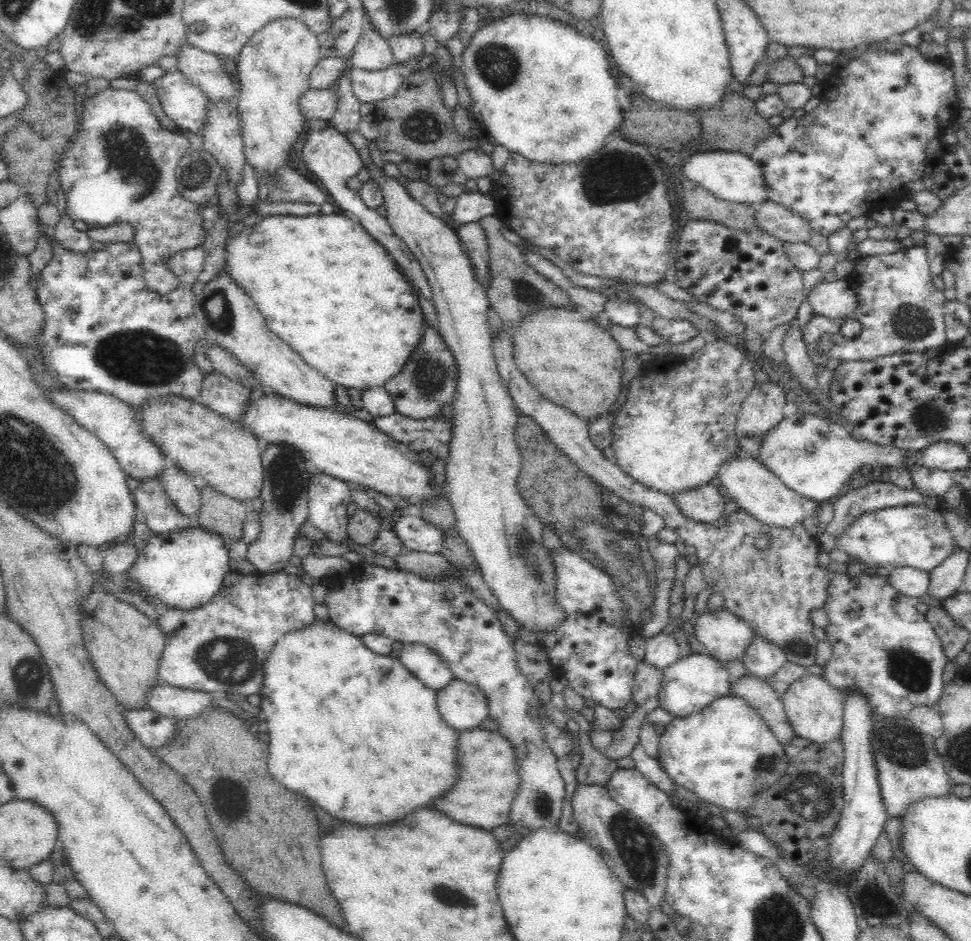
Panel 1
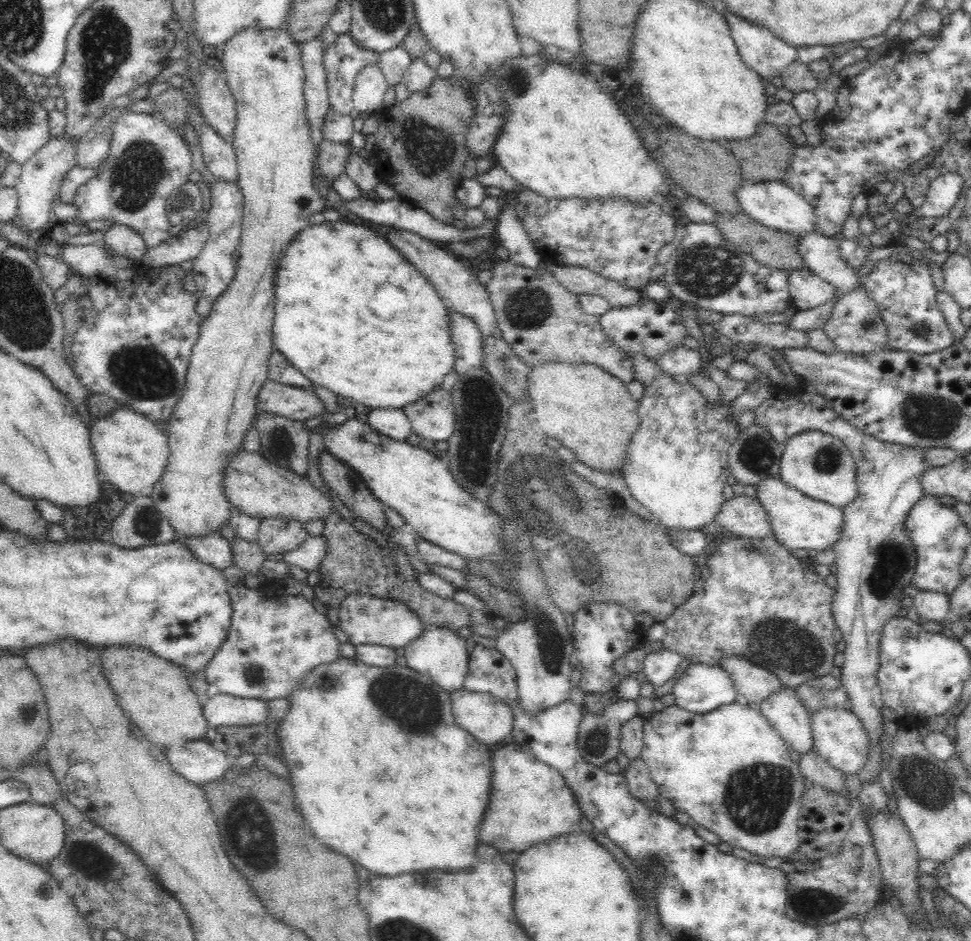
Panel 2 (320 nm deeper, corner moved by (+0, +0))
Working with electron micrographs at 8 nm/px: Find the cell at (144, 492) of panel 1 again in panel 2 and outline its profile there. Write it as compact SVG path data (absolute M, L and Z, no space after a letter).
M220 533L188 537L180 542L186 545L202 562L212 565L219 571L233 566L232 545Z

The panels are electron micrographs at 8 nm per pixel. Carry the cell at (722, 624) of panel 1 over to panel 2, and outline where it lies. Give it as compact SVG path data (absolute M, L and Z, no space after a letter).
M732 655L721 660L721 667L733 680L740 701L748 706L757 707L770 695L779 693L784 684L765 668L750 663L750 659Z

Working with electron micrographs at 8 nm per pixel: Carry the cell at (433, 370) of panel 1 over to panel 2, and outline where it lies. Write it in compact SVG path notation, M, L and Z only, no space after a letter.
M441 387L430 391L416 404L403 409L410 421L413 433L433 440L448 440L456 430L456 416L451 394Z

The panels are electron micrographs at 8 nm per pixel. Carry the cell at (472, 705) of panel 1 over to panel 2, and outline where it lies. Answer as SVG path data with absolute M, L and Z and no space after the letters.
M460 689L451 692L456 724L470 733L476 741L496 744L512 732L512 709L494 696Z

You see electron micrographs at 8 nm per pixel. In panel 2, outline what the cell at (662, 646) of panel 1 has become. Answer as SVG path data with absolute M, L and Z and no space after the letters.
M662 647L644 657L640 677L653 688L662 686L676 676L681 662L682 657L678 653Z

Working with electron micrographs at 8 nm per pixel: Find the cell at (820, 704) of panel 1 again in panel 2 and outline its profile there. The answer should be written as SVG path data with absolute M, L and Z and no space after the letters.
M841 708L820 709L810 715L814 751L818 757L845 776L859 776L862 767L870 760L872 742L862 721L851 711Z

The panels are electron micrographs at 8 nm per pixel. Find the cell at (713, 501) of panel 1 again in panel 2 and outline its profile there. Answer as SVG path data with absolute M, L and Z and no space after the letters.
M744 494L722 503L714 523L722 526L726 533L737 537L766 538L774 535L764 507L758 499Z

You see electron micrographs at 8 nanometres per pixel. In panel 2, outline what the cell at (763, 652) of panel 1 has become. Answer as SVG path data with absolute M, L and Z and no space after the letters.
M786 686L757 706L762 716L774 727L795 759L814 751L810 713L796 697L795 689Z

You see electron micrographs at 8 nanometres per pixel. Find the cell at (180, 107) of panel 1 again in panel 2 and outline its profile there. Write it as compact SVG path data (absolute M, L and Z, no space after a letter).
M189 105L187 119L199 136L203 161L216 180L237 184L238 165L233 141L228 141L216 133L194 105Z

